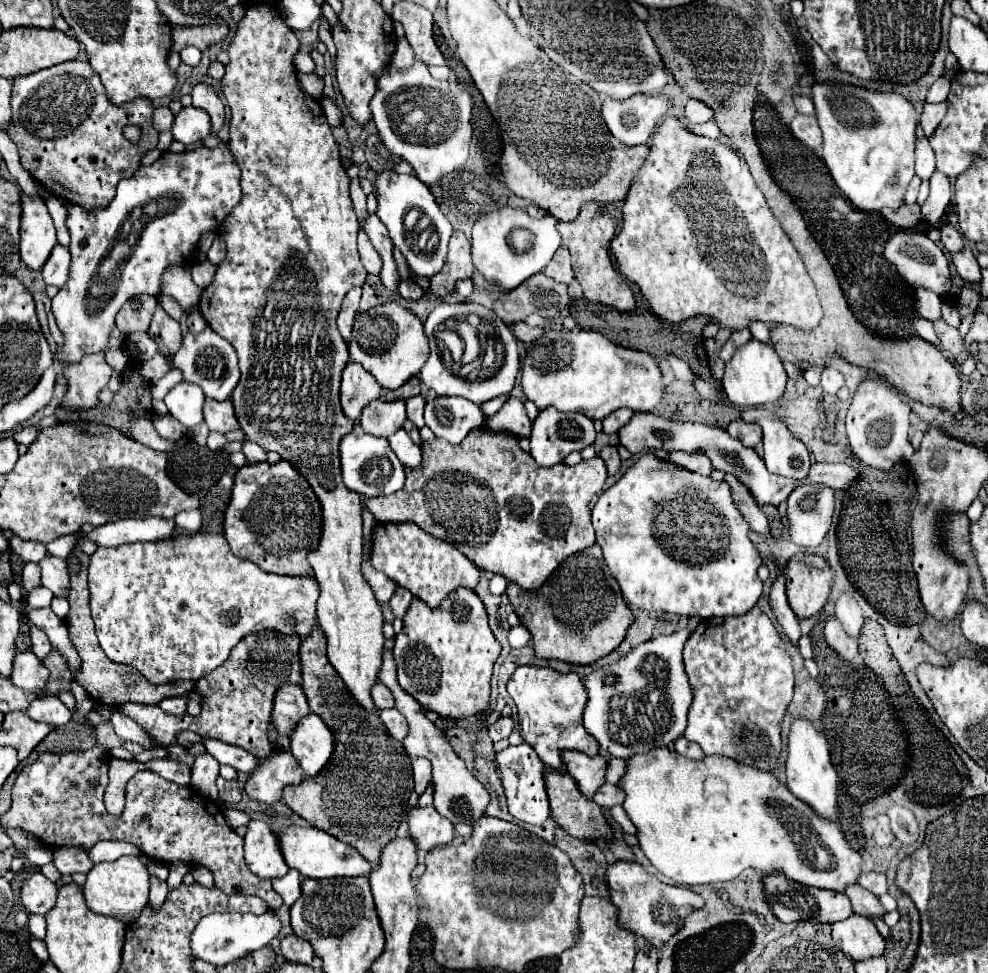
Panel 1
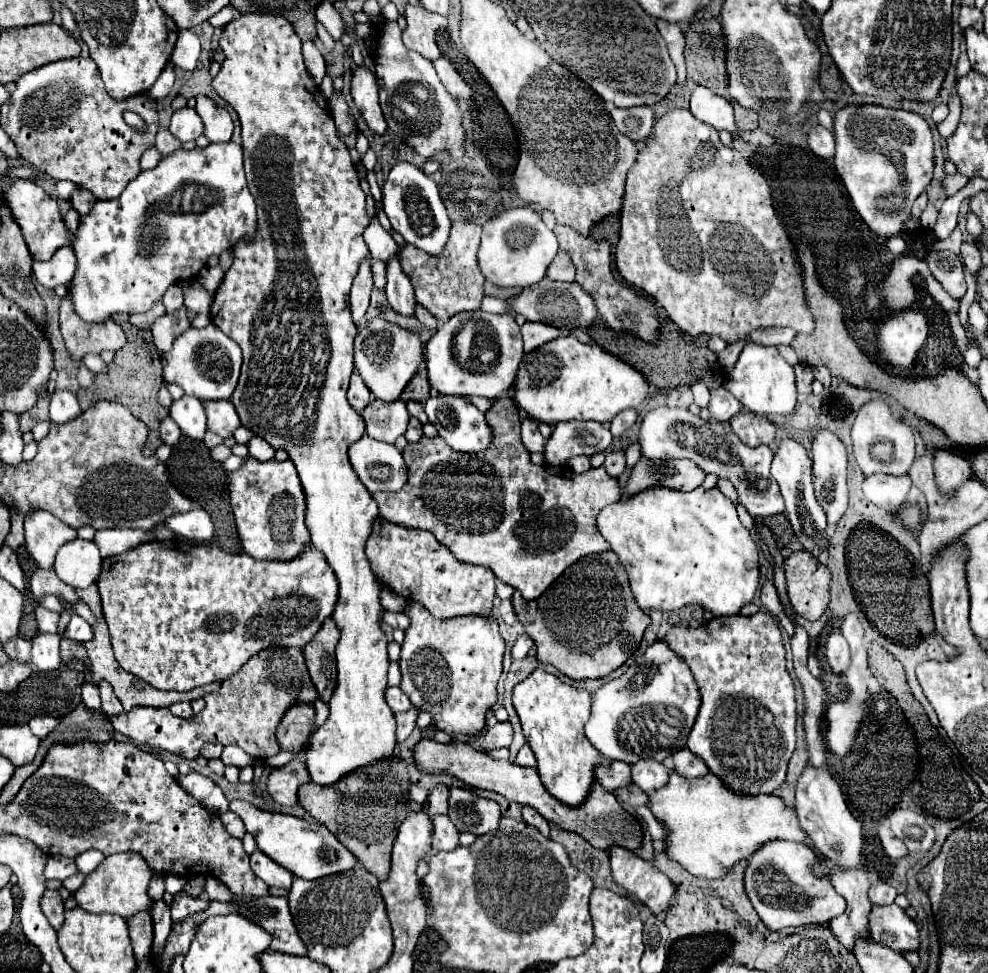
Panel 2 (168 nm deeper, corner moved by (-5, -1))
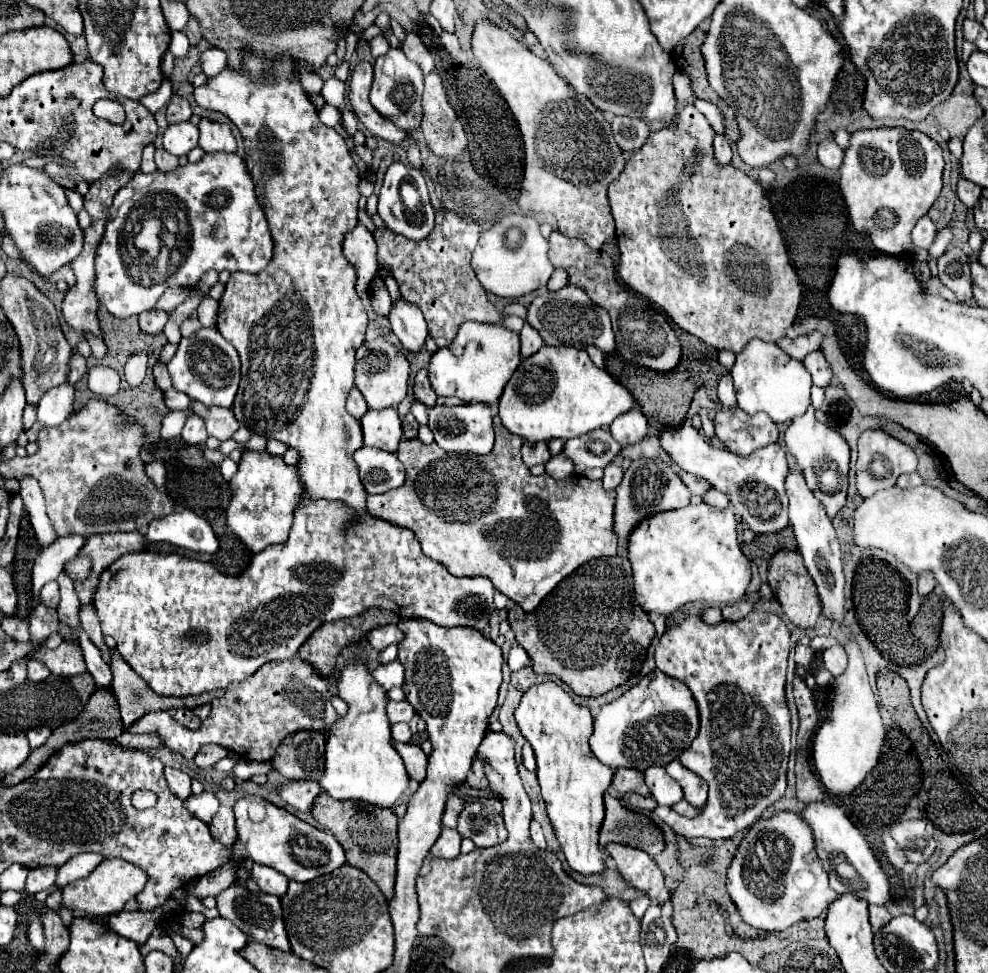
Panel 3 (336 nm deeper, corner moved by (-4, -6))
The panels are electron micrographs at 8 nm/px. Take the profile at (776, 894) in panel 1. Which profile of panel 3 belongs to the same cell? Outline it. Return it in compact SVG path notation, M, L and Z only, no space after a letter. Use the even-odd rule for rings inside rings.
M780 810L766 820L760 818L748 830L730 862L726 890L744 922L764 932L784 930L800 920L818 918L838 898L828 886L810 826L800 814L790 810Z

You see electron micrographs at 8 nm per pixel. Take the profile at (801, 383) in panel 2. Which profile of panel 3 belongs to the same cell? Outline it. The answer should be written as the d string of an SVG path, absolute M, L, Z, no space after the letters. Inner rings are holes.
M810 405L804 416L798 416L790 422L786 430L786 448L796 458L808 488L814 492L814 496L824 504L830 518L836 516L836 512L846 502L846 488L848 488L848 464L850 464L850 448L842 434L838 434L834 428L818 422L814 418L814 407Z

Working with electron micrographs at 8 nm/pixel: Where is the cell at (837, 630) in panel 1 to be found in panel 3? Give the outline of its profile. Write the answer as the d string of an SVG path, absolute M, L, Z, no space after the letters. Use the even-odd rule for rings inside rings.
M832 646L828 650L822 652L822 662L824 662L824 668L832 674L832 676L840 676L844 670L846 670L846 664L848 664L848 658L846 658L846 650L842 646Z

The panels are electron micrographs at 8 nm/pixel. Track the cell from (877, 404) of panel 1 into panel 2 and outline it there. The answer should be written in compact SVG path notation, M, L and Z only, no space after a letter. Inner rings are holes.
M873 399L859 409L851 429L851 439L853 439L857 465L865 475L871 475L871 473L905 475L911 463L915 461L913 429L891 413L891 405L885 399Z

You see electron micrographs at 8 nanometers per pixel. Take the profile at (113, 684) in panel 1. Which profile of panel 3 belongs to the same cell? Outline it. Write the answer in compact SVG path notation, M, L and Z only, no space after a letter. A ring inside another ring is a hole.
M116 654L112 656L112 674L114 674L114 680L112 680L112 692L114 692L114 698L118 700L118 706L120 706L120 714L122 714L122 722L126 728L130 728L130 724L138 722L140 716L148 714L148 712L158 712L158 710L178 710L178 708L196 708L196 706L202 706L202 704L208 704L212 702L214 698L222 696L222 692L204 692L204 694L198 694L198 696L188 696L188 698L176 698L176 696L158 696L156 692L150 692L150 686L122 660L122 656Z

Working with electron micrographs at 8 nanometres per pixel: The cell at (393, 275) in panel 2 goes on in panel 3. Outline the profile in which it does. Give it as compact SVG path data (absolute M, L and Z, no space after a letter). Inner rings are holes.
M400 298L398 304L392 306L388 318L392 324L392 332L398 336L402 346L408 352L418 354L426 342L426 336L428 336L426 320L424 320L422 312L414 304Z

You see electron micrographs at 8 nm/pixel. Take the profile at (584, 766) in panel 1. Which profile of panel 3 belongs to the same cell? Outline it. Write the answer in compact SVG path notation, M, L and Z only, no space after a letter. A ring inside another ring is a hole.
M618 768L616 776L612 780L612 790L618 796L622 796L626 792L636 792L636 794L642 794L642 796L650 796L650 790L646 788L642 772L634 770L634 768Z

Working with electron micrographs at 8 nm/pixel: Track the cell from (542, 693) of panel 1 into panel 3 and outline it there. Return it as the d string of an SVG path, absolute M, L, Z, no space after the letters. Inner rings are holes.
M544 682L538 686L532 686L524 696L516 710L516 722L522 732L522 736L532 744L538 760L538 782L542 788L542 798L546 802L548 820L554 826L556 838L560 842L560 848L566 856L566 862L570 868L582 876L588 874L600 874L606 868L608 854L600 850L598 844L598 830L604 820L604 792L612 784L614 770L610 766L604 766L590 750L588 738L592 736L592 716L586 706L578 706L572 702L572 698L554 682Z

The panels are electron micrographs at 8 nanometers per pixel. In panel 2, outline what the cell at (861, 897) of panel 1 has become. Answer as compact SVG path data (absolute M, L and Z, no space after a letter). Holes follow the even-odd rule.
M871 907L869 917L869 935L875 941L889 945L895 951L917 951L919 947L919 929L913 919L905 915L901 907Z

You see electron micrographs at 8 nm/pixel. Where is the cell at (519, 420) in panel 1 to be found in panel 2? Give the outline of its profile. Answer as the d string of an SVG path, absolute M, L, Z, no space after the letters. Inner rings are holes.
M523 419L523 423L521 423L521 439L523 439L523 443L525 443L525 447L533 453L533 451L537 451L537 453L541 453L543 451L543 445L545 445L545 439L541 437L541 433L539 433L539 429L537 429L537 423L533 421L533 419Z

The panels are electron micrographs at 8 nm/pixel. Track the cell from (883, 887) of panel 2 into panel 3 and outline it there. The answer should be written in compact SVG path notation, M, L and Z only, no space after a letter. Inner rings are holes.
M870 906L868 910L870 910L870 924L872 924L874 932L878 932L882 926L886 926L890 922L890 918L892 918L890 912L886 908L882 908L882 906Z

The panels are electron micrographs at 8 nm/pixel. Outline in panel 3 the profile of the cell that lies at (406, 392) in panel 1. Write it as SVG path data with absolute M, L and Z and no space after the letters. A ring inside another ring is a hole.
M420 370L414 378L414 398L420 400L422 404L426 404L428 408L432 408L438 400L436 392L430 388L430 380L428 380L428 372Z

